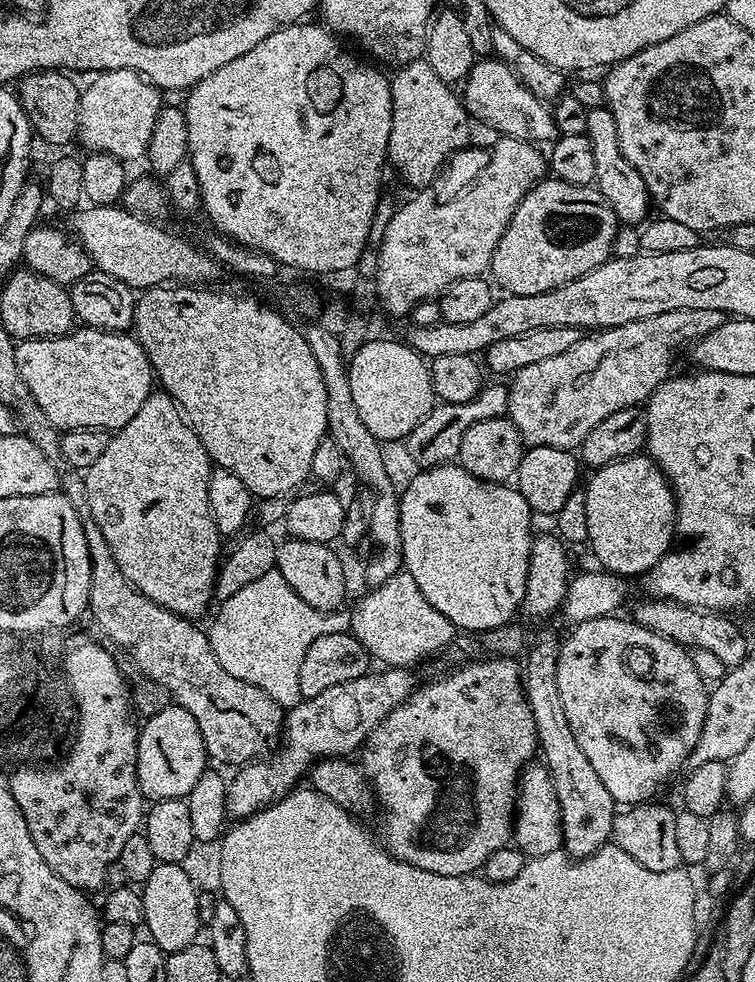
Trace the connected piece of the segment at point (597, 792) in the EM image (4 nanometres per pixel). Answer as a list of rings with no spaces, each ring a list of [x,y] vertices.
[[[544,632],[536,641],[529,643],[526,648],[526,656],[528,652],[528,665],[525,663],[522,668],[522,679],[524,682],[524,692],[528,697],[528,705],[534,714],[534,722],[536,726],[536,737],[538,743],[539,753],[542,757],[542,763],[547,768],[550,778],[554,782],[554,794],[558,794],[558,806],[562,810],[562,834],[564,835],[564,842],[562,845],[563,851],[567,852],[573,858],[582,856],[589,856],[597,852],[599,848],[603,848],[605,844],[609,843],[612,838],[612,823],[618,811],[618,805],[614,797],[610,794],[610,790],[606,790],[606,786],[602,786],[602,778],[598,778],[598,773],[595,772],[594,766],[590,766],[590,758],[586,758],[586,754],[582,750],[582,746],[578,746],[578,738],[574,738],[574,730],[570,730],[570,722],[566,722],[566,710],[562,707],[562,694],[558,694],[558,654],[560,653],[560,646],[562,640],[558,635],[555,636],[552,632]]]

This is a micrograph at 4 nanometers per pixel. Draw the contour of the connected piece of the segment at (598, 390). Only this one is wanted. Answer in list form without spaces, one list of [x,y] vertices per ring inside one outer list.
[[[679,308],[673,312],[654,314],[650,318],[631,320],[617,328],[606,328],[581,335],[580,341],[563,354],[555,358],[542,358],[542,362],[534,362],[534,366],[526,366],[511,377],[508,390],[508,419],[514,422],[518,434],[525,445],[554,446],[569,450],[579,449],[580,443],[602,422],[602,418],[610,418],[614,410],[626,410],[643,405],[652,391],[669,379],[672,368],[672,352],[680,347],[691,345],[700,340],[710,330],[718,330],[729,320],[727,312],[722,310],[686,310]]]

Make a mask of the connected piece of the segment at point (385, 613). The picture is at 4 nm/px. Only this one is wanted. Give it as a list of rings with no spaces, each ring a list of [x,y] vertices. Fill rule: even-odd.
[[[398,571],[392,578],[368,591],[370,592],[351,609],[350,630],[375,661],[378,659],[387,667],[409,667],[427,653],[432,654],[448,645],[456,635],[456,629],[450,620],[444,614],[439,614],[438,610],[434,610],[430,602],[426,602],[425,595],[408,572]]]

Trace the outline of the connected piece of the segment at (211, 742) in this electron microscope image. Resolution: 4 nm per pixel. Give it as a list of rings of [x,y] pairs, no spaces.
[[[61,471],[60,488],[62,489],[63,496],[70,502],[70,506],[74,506],[74,510],[78,514],[78,522],[82,522],[82,530],[86,534],[86,550],[90,554],[90,594],[88,595],[87,611],[90,613],[90,616],[92,612],[93,618],[96,619],[97,626],[108,635],[109,641],[107,640],[107,643],[109,645],[117,644],[117,646],[132,659],[133,666],[140,671],[139,675],[143,677],[143,679],[158,682],[158,686],[166,686],[168,696],[171,697],[171,699],[176,699],[173,701],[175,701],[179,707],[186,709],[186,711],[193,716],[194,722],[198,722],[198,730],[202,730],[202,742],[204,743],[204,749],[208,751],[209,761],[216,763],[217,760],[220,764],[236,764],[235,766],[243,766],[245,764],[251,764],[253,760],[261,759],[265,754],[271,753],[273,749],[277,747],[278,741],[282,736],[284,718],[286,715],[285,709],[281,708],[278,702],[274,702],[274,698],[270,698],[270,694],[266,694],[263,690],[258,690],[258,686],[250,686],[250,682],[242,682],[242,678],[234,678],[234,674],[222,670],[222,662],[218,662],[218,658],[210,646],[207,631],[205,631],[203,627],[200,629],[199,626],[196,625],[199,623],[193,622],[187,616],[179,616],[170,610],[166,610],[162,606],[158,606],[158,602],[154,602],[150,598],[143,596],[143,594],[128,581],[126,576],[122,574],[118,562],[114,562],[114,554],[110,550],[110,542],[106,542],[106,537],[102,535],[102,529],[98,527],[98,522],[94,522],[94,514],[90,514],[90,502],[88,501],[86,490],[84,489],[84,477],[79,471]]]

